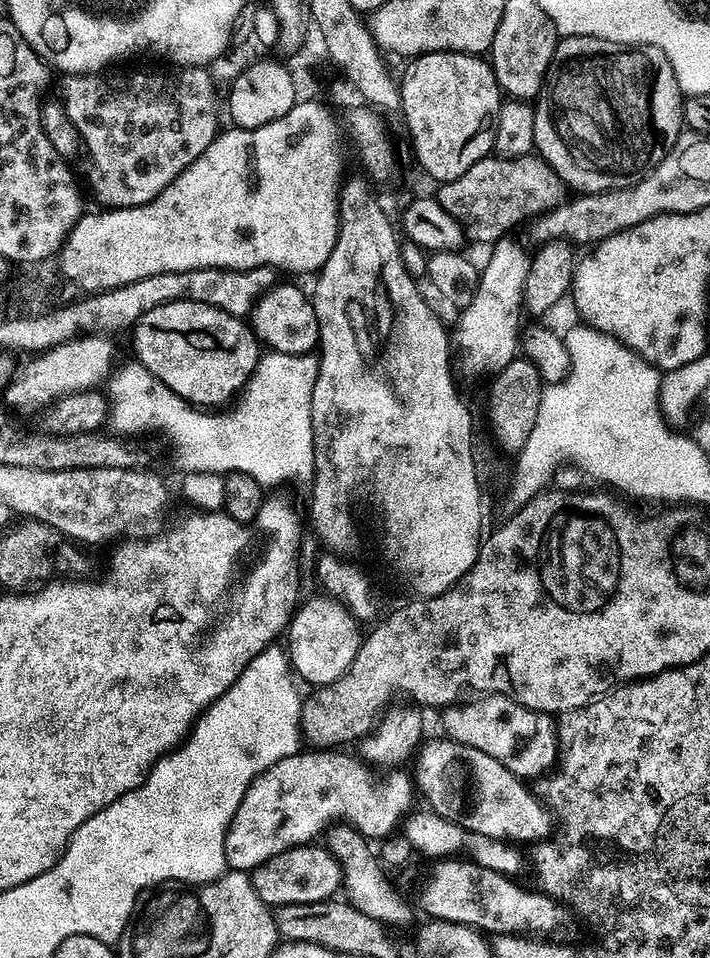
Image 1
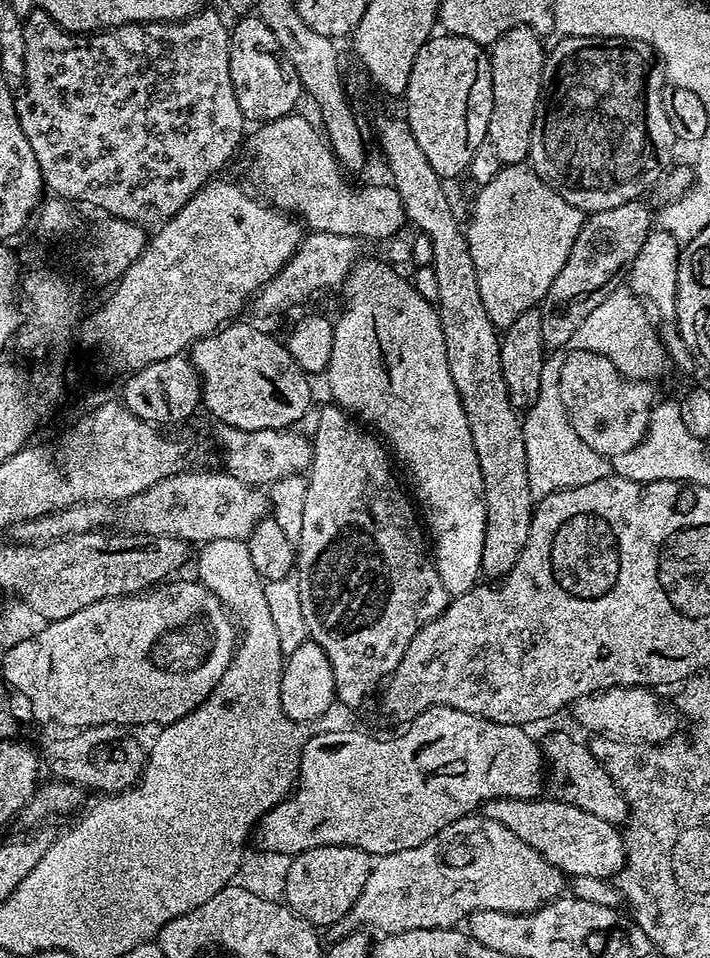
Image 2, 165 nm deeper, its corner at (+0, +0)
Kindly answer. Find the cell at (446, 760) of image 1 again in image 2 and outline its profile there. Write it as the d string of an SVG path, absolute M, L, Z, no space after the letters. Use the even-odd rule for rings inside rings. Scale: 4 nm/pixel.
M498 798L483 805L482 815L514 830L522 842L526 842L546 862L564 873L565 877L585 876L588 880L604 880L615 877L624 868L624 838L621 829L578 806L570 806L555 798L519 800Z

